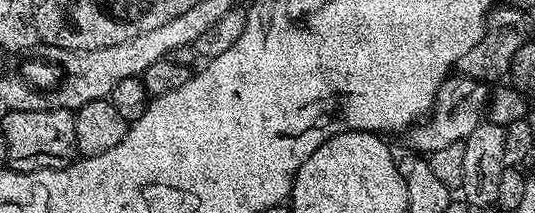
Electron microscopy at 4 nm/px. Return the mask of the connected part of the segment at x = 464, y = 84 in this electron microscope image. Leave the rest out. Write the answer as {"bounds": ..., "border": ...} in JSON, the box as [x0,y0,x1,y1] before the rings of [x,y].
{"bounds":[408,71,492,155],"border":[[[460,71],[447,77],[440,91],[436,91],[434,105],[424,120],[408,130],[410,145],[414,148],[411,150],[418,155],[429,155],[440,151],[440,147],[448,147],[448,143],[466,141],[487,116],[491,96],[492,89],[487,82],[465,77]]]}

